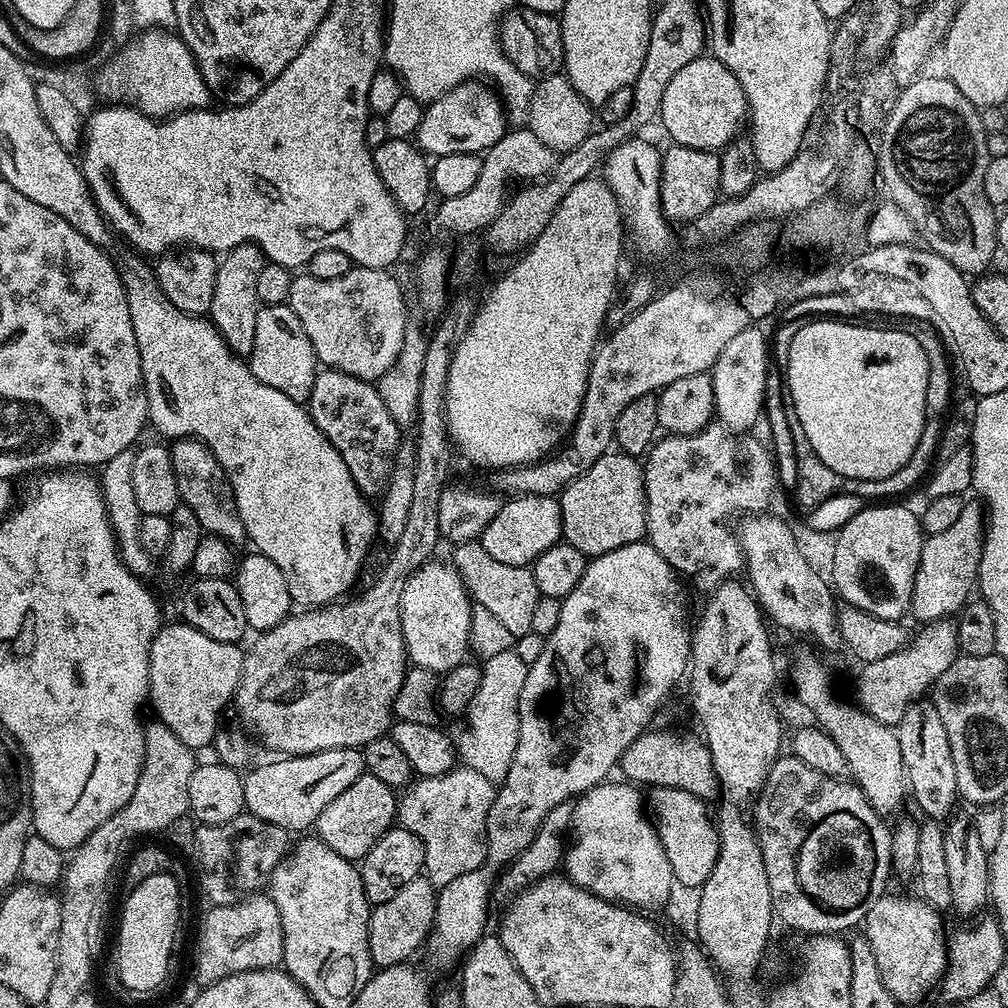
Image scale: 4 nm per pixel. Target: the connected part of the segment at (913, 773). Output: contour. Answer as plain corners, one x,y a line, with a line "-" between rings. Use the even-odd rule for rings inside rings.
921,698
915,700
902,714
900,723
895,725
898,747
902,749
902,762
904,763
904,775
906,777
906,788
916,799
916,804
925,813
929,820
944,822
953,815
958,793
956,790
956,775
954,774
954,758
950,754
950,738
946,734
946,726
942,726
942,717
938,714
938,706
934,706
931,699

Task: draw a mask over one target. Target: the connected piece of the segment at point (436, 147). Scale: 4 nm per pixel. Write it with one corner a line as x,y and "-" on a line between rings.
478,82
459,84
425,107
424,117
418,126
414,143
421,152
435,158
446,154
483,154
494,142
503,138
505,105
493,92
482,88

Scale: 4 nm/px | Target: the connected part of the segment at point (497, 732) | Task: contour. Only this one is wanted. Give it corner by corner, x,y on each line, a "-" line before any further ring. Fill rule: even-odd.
514,650
483,661
480,669
482,682
478,686
478,694
474,694
474,702
470,702
468,707
468,725
461,730
460,737
457,735
454,740
454,748
463,767
478,770
478,774
482,774
482,778
486,778
494,786
499,786
506,778
514,750
518,746
518,698
526,682
528,665
522,662
522,658
518,658

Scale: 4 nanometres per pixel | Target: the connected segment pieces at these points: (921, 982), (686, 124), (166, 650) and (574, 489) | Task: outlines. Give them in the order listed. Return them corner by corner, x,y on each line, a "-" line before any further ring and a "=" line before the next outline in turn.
891,894
879,896
862,921
862,934
874,950
882,982
886,982
890,994
900,1006
914,1003
931,987
933,989
948,964
948,945
944,924
939,918
941,915
923,900
911,899
=
701,54
697,60
690,62
690,66
682,66
674,78
670,78
670,86
666,86
666,94
662,94
662,106
660,107
659,123
664,123
664,128
668,131
668,140
674,144
690,146
698,150
716,152
723,150
730,141
737,139
741,135
740,127
745,127
749,119
750,109
748,99
734,74
722,62
708,54
=
183,622
165,623
154,638
148,663
150,708
152,704
155,719
173,728
193,750
215,741
220,711
233,703
244,669
245,653
240,647
218,642
=
609,450
594,462
594,466
590,466
590,470
586,470
586,474
567,484
558,499
562,510
563,539
585,558
595,558
645,539
648,527
644,469
635,456

